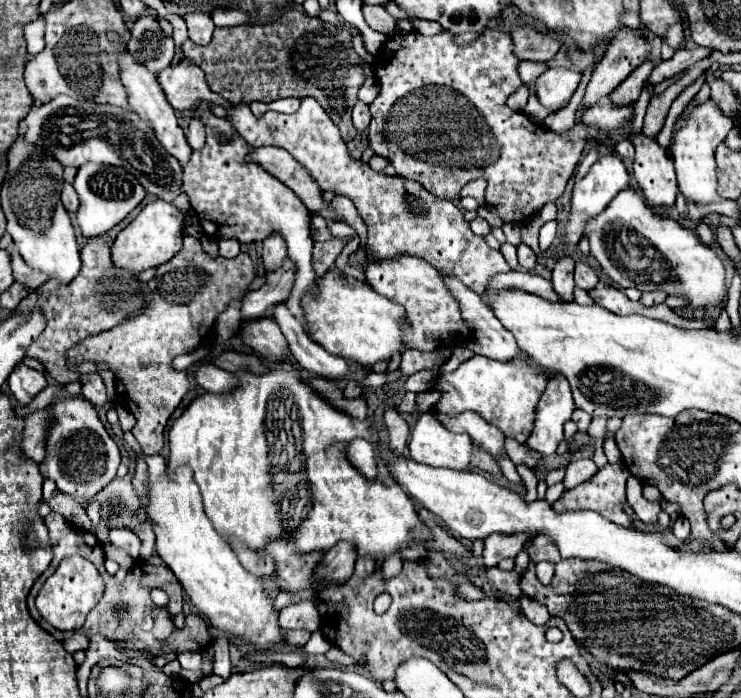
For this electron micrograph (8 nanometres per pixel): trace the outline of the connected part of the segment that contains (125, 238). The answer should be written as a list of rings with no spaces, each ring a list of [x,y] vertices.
[[[161,199],[147,203],[141,209],[141,213],[115,237],[111,245],[113,265],[125,267],[127,271],[133,271],[135,275],[145,269],[163,265],[165,261],[173,259],[175,253],[179,253],[179,249],[183,247],[183,233],[181,233],[183,225],[185,225],[183,215],[171,203],[165,203]]]

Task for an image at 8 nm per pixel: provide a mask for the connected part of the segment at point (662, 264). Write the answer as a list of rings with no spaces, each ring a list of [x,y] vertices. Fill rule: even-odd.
[[[627,187],[601,215],[597,215],[597,219],[585,225],[591,255],[599,261],[601,269],[623,289],[635,287],[643,291],[643,287],[657,287],[667,293],[685,295],[691,301],[687,311],[721,309],[725,305],[725,269],[721,259],[695,235],[695,231],[645,205],[645,197],[633,187]]]

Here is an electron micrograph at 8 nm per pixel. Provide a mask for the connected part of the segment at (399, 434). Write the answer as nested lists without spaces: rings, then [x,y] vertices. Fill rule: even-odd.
[[[397,409],[385,411],[385,423],[389,427],[389,445],[397,451],[397,455],[405,455],[407,437],[409,437],[409,423],[397,413]]]

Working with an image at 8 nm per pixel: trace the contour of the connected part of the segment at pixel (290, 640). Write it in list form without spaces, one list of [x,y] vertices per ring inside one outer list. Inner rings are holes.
[[[305,629],[287,631],[287,633],[285,633],[285,643],[287,643],[289,647],[297,649],[297,647],[303,647],[303,645],[309,641],[309,637],[311,637],[311,633],[309,633],[309,631],[305,631]]]

